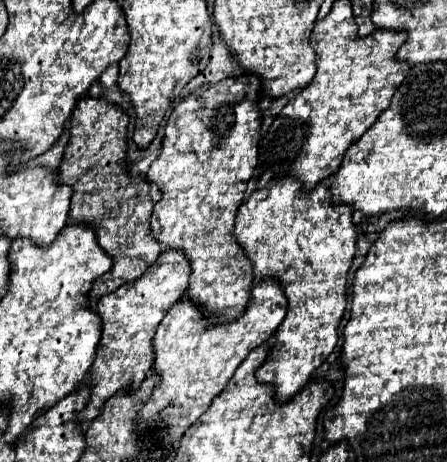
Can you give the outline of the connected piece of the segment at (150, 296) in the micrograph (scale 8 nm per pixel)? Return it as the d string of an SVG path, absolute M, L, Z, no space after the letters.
M164 250L158 260L142 274L142 278L128 282L126 286L120 286L116 292L106 294L100 298L96 312L102 318L102 338L98 342L96 360L88 372L88 382L92 384L90 402L86 408L78 414L78 422L84 424L88 420L94 420L104 402L112 398L122 388L138 388L140 382L150 372L150 366L154 362L154 350L150 350L154 342L154 330L166 316L172 304L180 300L180 296L186 292L190 276L190 262L186 262L186 254L182 250Z

